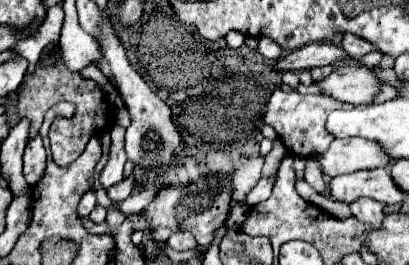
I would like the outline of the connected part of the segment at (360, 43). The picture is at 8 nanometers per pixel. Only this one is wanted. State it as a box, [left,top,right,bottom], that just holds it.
[341,33,375,57]

